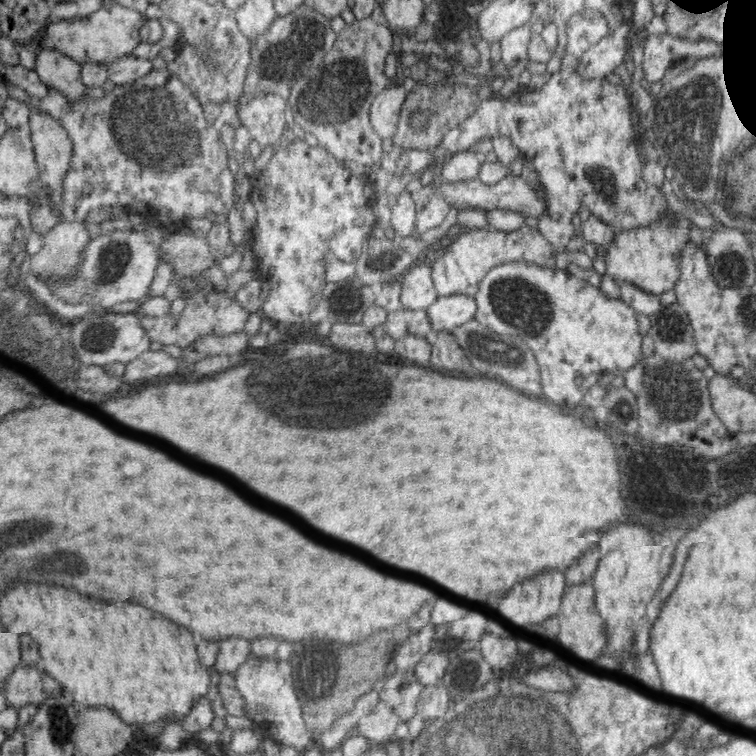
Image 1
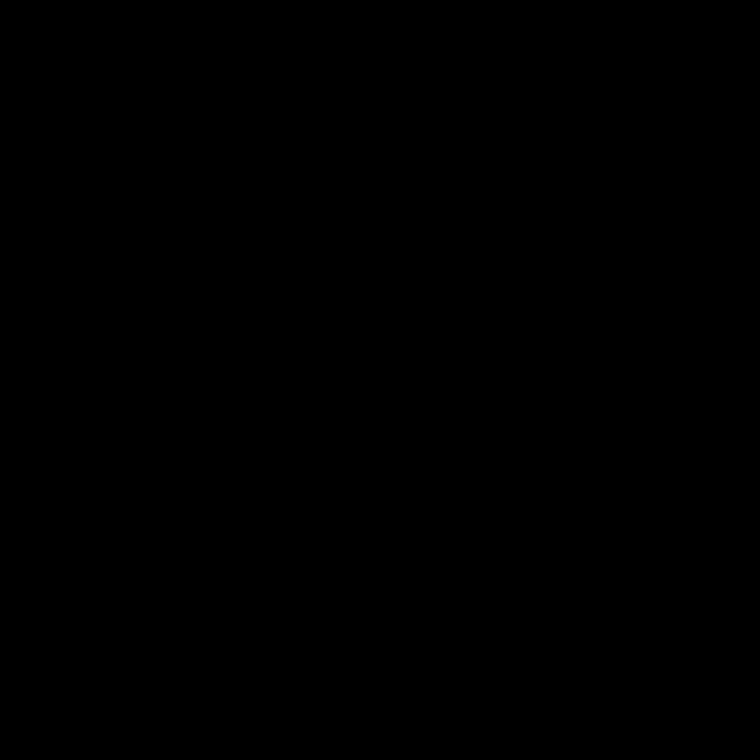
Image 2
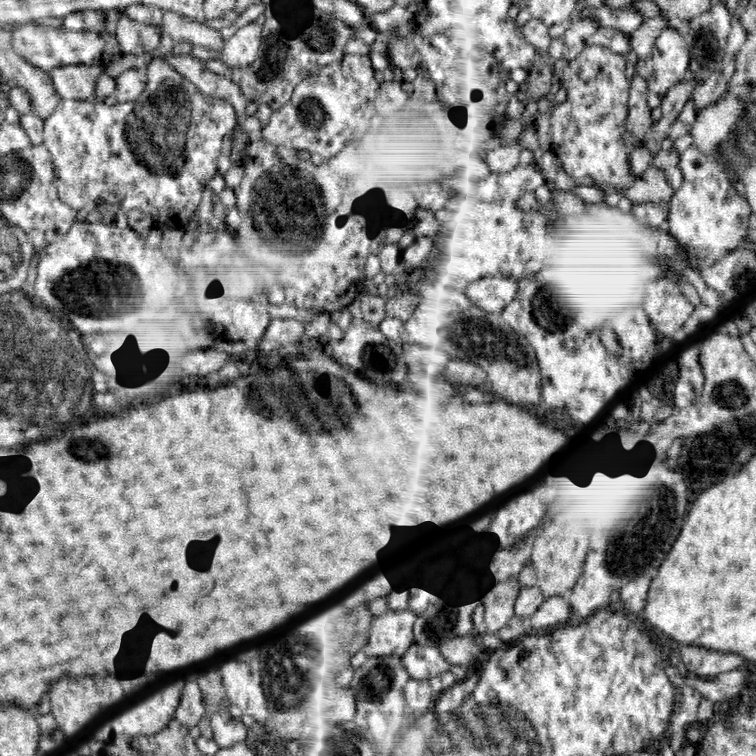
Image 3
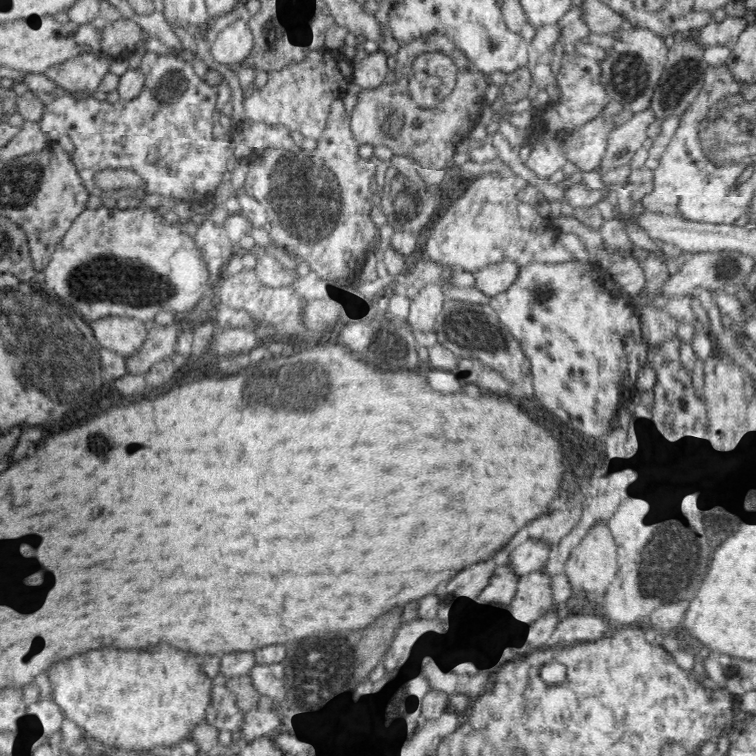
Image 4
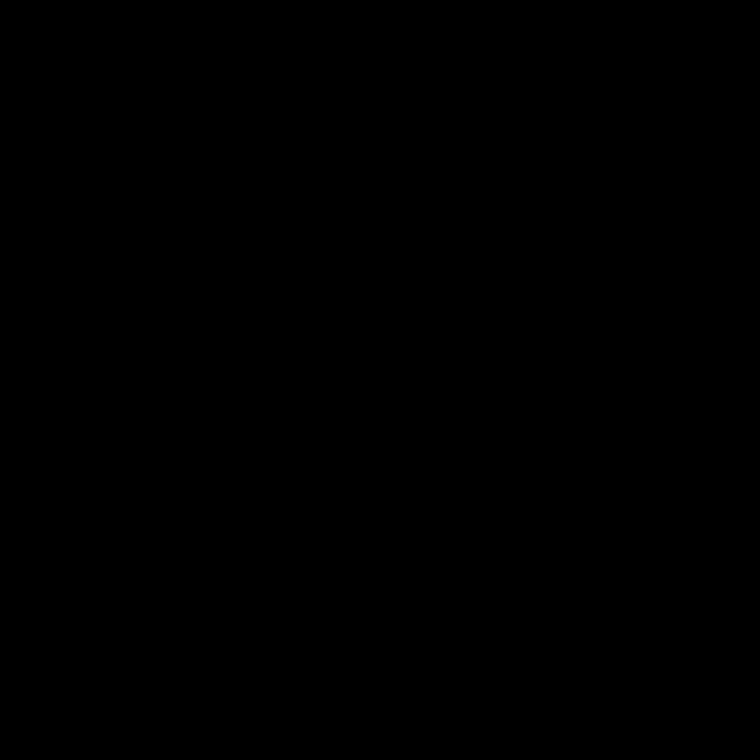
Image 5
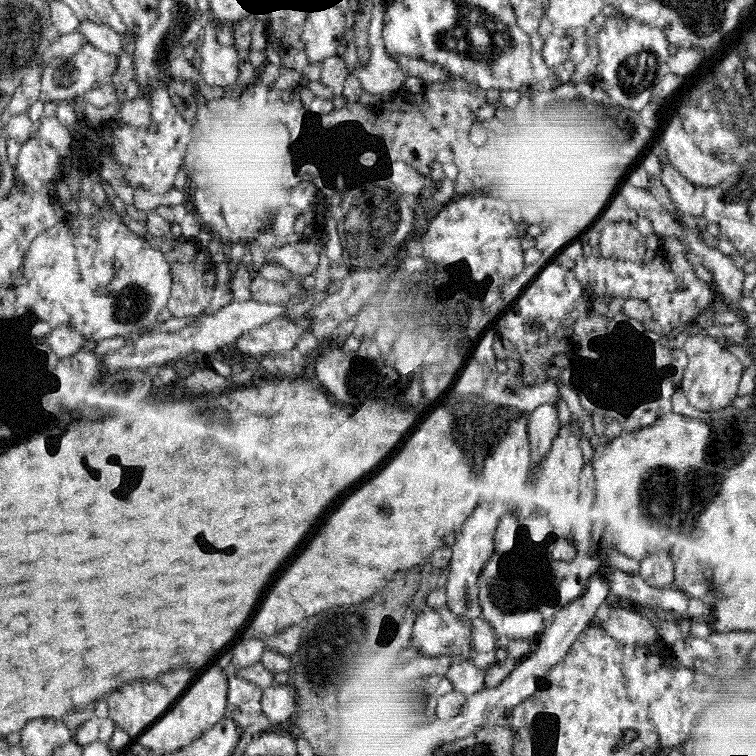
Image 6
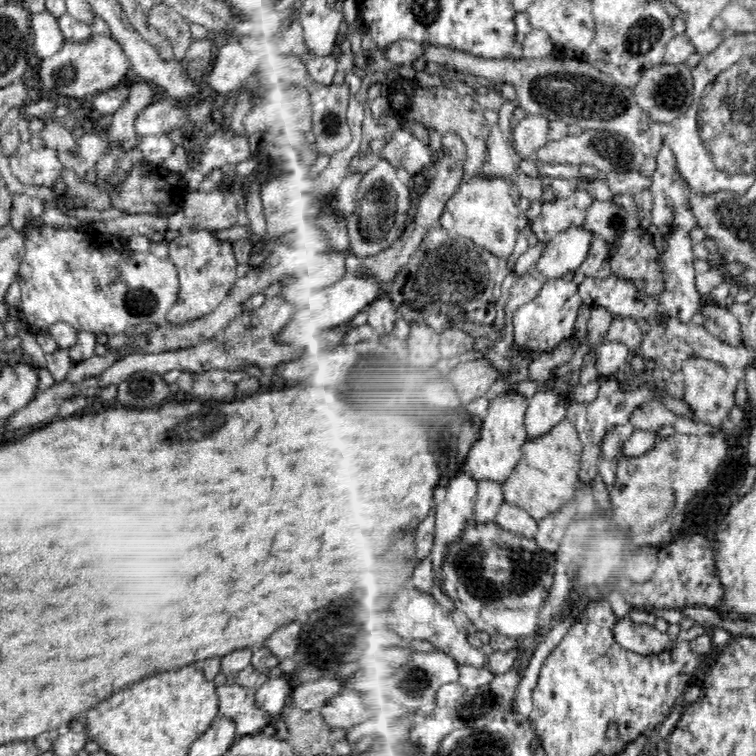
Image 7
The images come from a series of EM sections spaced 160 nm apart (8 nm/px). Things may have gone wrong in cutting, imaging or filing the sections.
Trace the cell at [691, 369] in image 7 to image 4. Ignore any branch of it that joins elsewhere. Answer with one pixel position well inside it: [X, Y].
[736, 409]

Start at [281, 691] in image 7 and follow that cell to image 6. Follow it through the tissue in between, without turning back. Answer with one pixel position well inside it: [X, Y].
[278, 703]

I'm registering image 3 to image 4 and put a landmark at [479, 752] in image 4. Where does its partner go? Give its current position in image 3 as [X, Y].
[468, 743]

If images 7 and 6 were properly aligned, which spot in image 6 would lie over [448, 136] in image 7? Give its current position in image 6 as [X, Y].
[448, 157]

